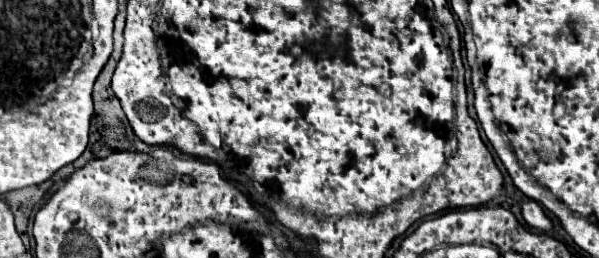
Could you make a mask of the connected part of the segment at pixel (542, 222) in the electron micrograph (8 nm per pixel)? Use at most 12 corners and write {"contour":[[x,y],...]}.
{"contour":[[536,202],[522,204],[522,216],[532,228],[548,232],[554,222]]}

